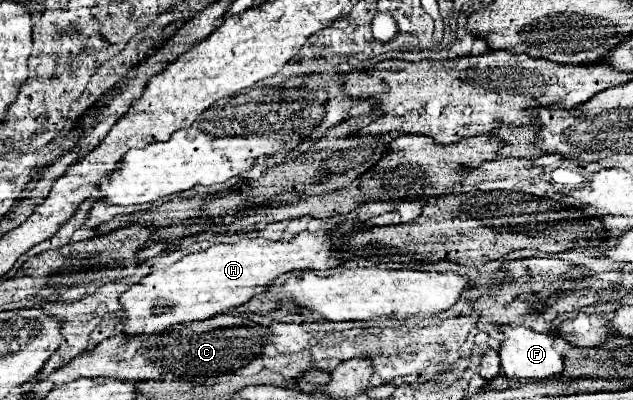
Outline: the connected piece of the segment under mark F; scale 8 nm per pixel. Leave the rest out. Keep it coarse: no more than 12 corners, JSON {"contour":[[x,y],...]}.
{"contour":[[496,324],[508,378],[556,378],[561,337]]}

